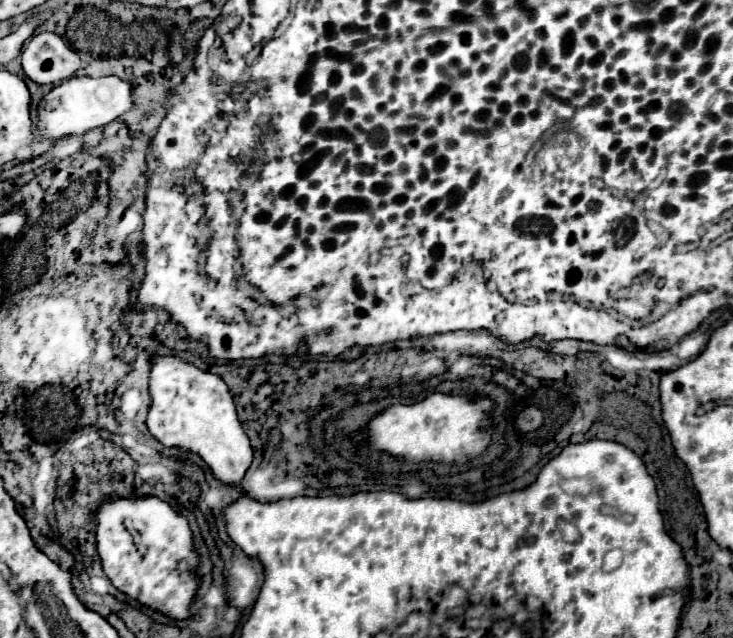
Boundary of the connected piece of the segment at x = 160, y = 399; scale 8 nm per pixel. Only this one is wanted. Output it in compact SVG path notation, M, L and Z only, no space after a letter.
M153 352L151 354L149 392L153 398L153 404L151 404L151 410L147 416L147 428L161 444L179 446L179 448L197 452L209 464L215 478L219 478L225 484L237 484L243 478L245 470L249 468L249 464L253 460L253 450L251 450L249 438L245 436L241 422L237 418L229 388L219 374L205 372L205 370L197 368L195 364L181 360L179 356L161 356L159 352Z

